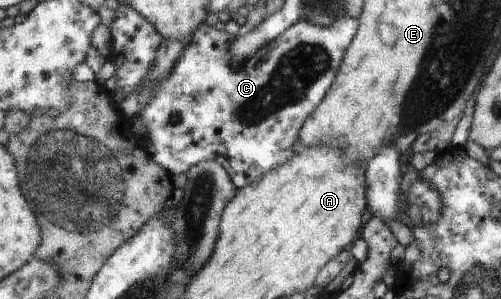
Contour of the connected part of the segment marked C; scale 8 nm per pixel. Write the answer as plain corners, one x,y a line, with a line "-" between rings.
348,16
333,21
329,27
301,19
249,60
231,64
227,46
235,35
219,31
212,21
201,24
170,76
156,87
153,99
139,114
147,127
145,140
154,162
175,175
187,173
201,162
215,162
224,168
231,183
239,190
293,160
292,144
298,140
305,120
332,86
356,33
358,20

